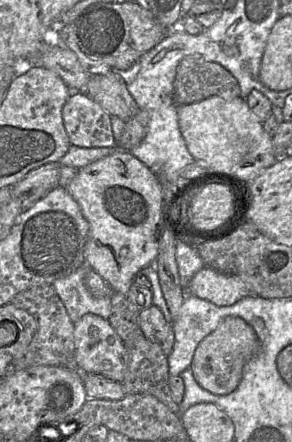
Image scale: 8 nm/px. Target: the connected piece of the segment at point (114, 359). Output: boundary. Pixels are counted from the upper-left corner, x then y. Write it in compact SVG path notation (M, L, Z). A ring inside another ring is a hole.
M87 313L74 323L74 364L82 373L102 375L121 384L128 368L128 350L107 319Z

